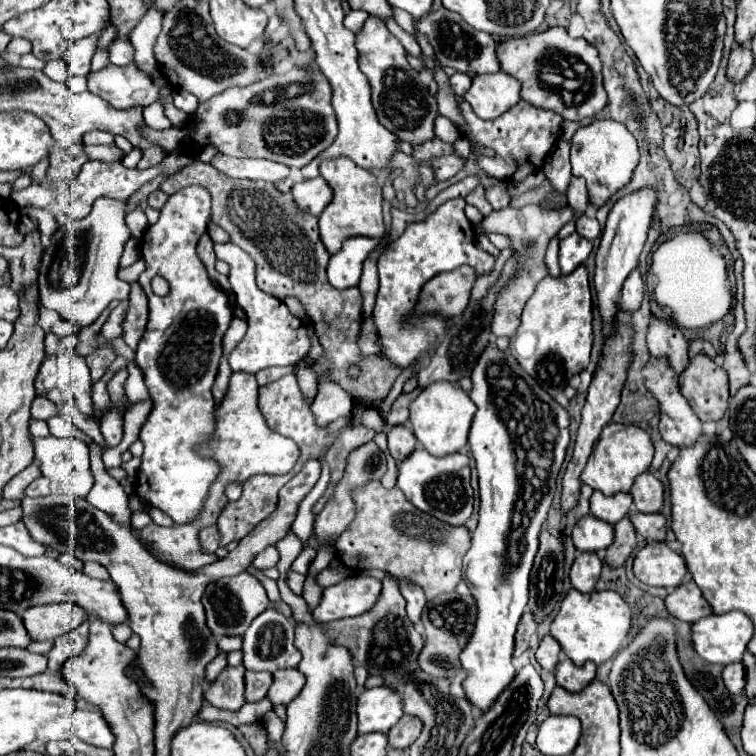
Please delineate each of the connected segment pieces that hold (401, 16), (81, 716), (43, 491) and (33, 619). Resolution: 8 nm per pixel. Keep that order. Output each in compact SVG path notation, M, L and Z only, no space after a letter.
M394 10L394 20L410 34L416 38L416 30L414 30L414 18L408 14L408 12L402 12L402 10Z
M80 708L66 716L58 716L46 726L38 728L38 738L44 742L80 738L86 744L100 748L110 748L114 744L114 734L110 734L110 726L106 724L104 716L100 712Z
M40 476L38 480L34 480L34 482L32 482L32 484L26 488L26 494L28 494L30 498L48 496L48 494L50 494L50 482L48 482L48 478Z
M46 604L28 608L22 614L22 620L32 638L54 640L88 622L90 614L82 612L76 604Z

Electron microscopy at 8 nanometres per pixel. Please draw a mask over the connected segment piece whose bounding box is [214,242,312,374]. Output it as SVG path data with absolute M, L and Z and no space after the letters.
M226 242L226 244L214 244L214 252L218 260L224 260L230 264L230 284L236 294L238 304L246 312L248 320L248 332L242 338L242 342L236 346L236 350L230 354L230 366L232 370L242 370L256 374L258 370L272 368L272 366L296 366L300 360L304 360L312 348L308 332L304 324L288 310L284 302L278 298L262 292L256 286L256 266L254 260L236 244Z

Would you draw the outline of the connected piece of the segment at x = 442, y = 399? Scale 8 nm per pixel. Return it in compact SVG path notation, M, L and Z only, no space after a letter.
M434 382L426 386L410 404L410 424L414 436L432 456L446 456L460 452L468 446L468 430L476 404L470 396L458 386L458 382Z

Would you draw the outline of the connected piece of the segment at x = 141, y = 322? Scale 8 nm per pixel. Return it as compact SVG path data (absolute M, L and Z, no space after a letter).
M136 280L128 282L128 284L130 284L130 294L128 294L130 306L128 306L124 320L122 320L122 338L132 350L136 350L136 346L142 338L142 332L146 330L148 302L146 302L146 294L142 292L142 286Z

